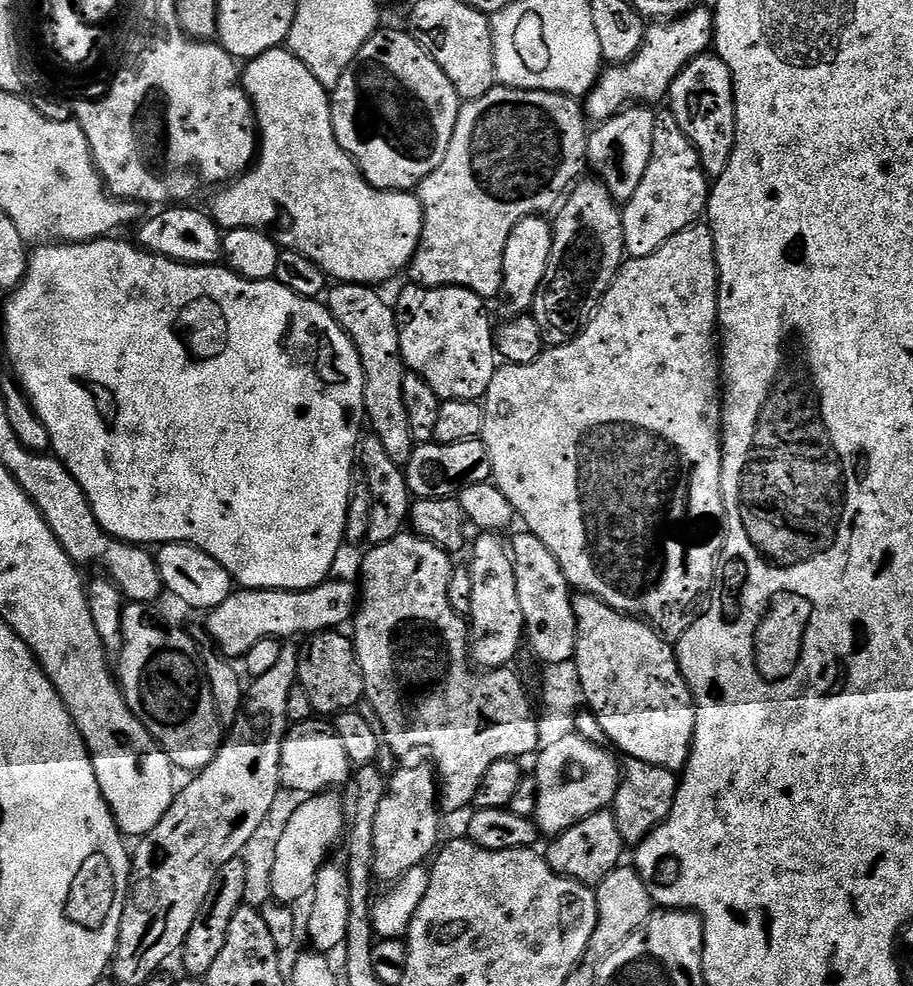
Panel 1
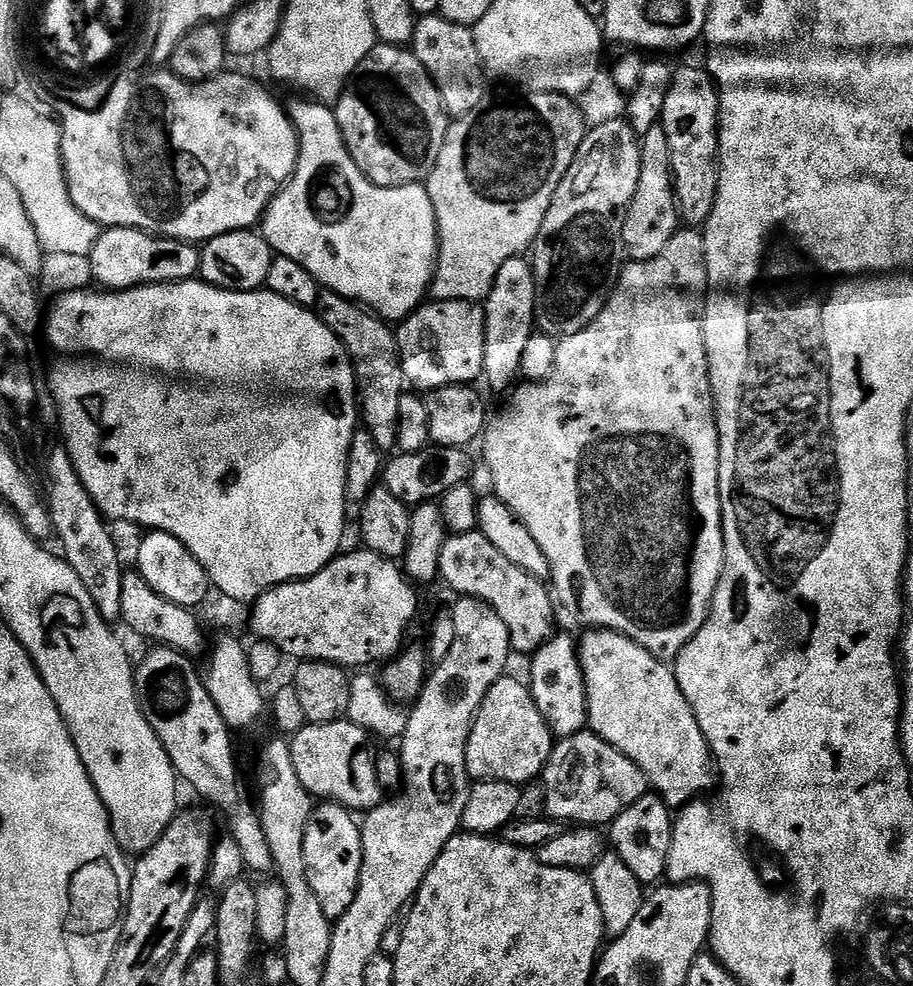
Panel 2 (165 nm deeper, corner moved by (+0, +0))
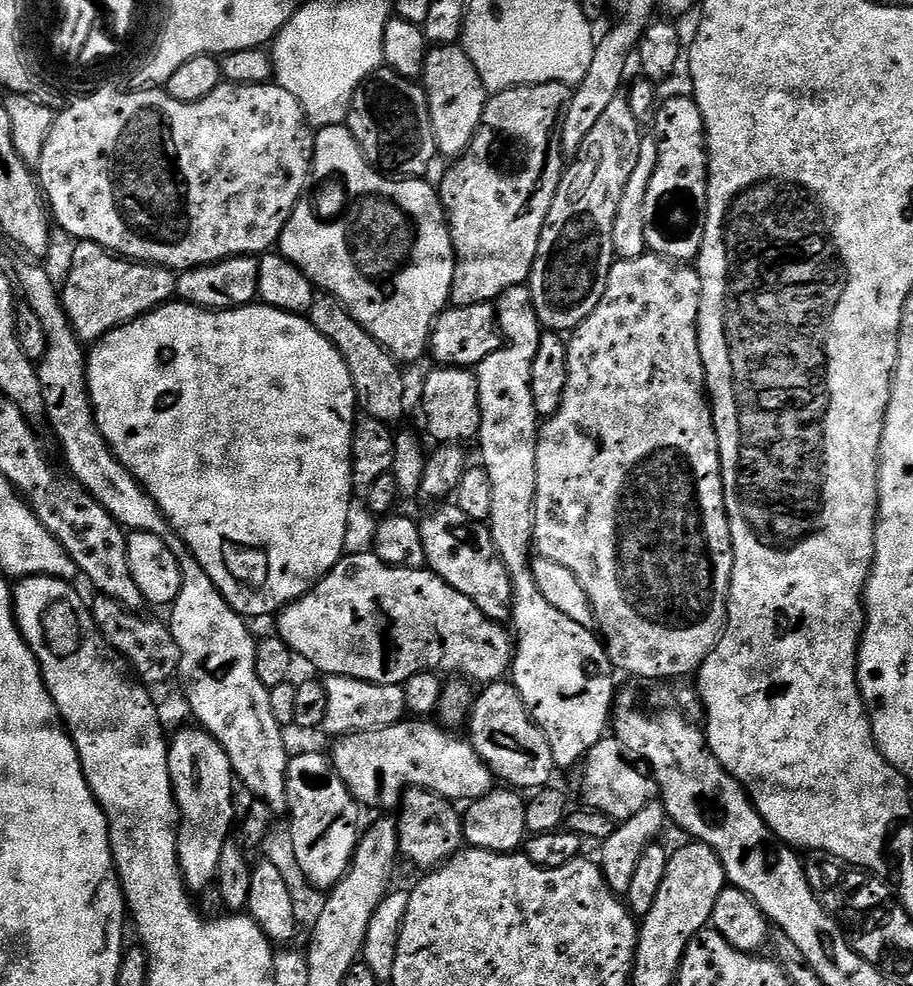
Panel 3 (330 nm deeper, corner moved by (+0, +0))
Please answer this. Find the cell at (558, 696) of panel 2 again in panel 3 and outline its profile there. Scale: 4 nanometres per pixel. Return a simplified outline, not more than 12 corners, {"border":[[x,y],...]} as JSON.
{"border":[[523,284],[474,371],[488,533],[512,591],[510,682],[557,769],[609,731],[601,637],[534,582],[541,326]]}

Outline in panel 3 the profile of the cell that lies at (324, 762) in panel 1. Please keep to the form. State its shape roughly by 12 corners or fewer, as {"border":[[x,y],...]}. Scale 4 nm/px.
{"border":[[428,718],[351,732],[331,765],[358,805],[407,788],[493,791],[471,742]]}

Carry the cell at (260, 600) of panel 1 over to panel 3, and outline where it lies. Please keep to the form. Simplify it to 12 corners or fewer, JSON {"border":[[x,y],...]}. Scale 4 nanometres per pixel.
{"border":[[341,556],[275,635],[324,676],[509,675],[514,640],[431,570]]}

